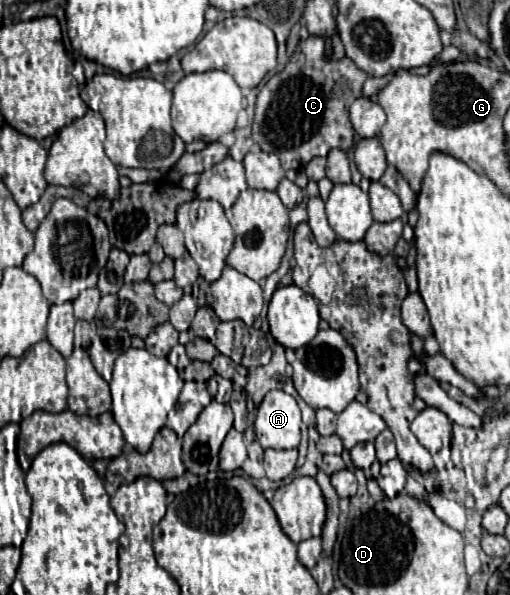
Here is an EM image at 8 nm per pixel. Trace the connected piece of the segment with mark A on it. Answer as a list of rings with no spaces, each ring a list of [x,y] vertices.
[[[270,390],[256,414],[256,438],[262,448],[290,450],[300,444],[300,408],[284,390]]]

